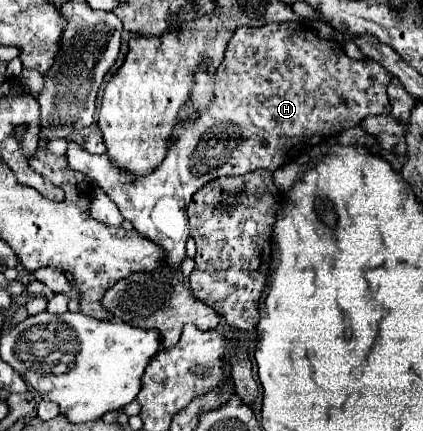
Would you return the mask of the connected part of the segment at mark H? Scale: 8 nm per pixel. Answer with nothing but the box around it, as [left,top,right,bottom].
[67,22,391,268]

